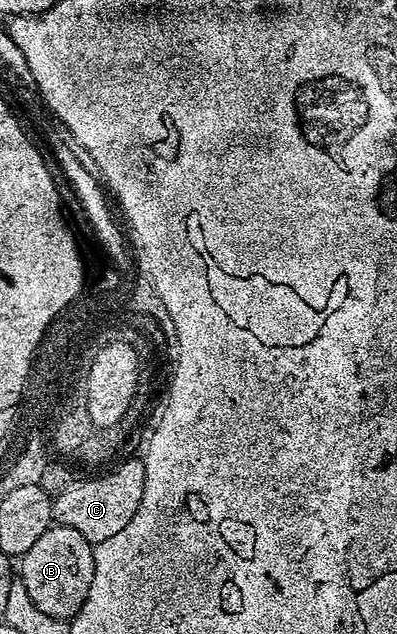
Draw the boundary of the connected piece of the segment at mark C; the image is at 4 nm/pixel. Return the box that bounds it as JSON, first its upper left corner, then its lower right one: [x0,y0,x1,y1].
[53,458,144,545]

